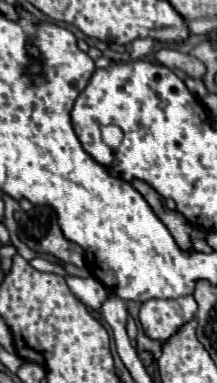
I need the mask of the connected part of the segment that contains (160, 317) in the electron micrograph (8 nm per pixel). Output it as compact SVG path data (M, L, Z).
M186 295L182 299L148 299L140 307L140 323L144 327L144 333L160 345L176 335L180 327L190 323L194 315L196 301L192 295Z

